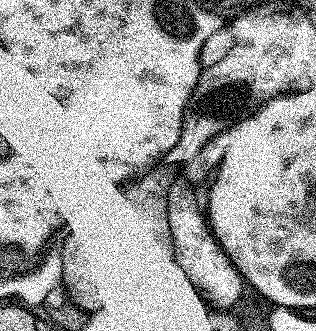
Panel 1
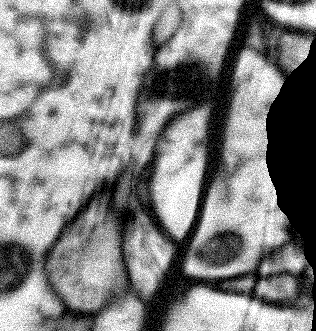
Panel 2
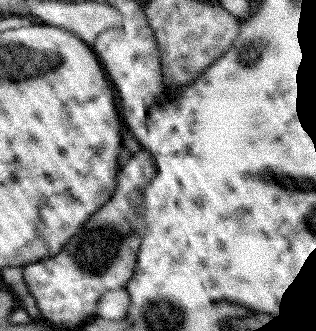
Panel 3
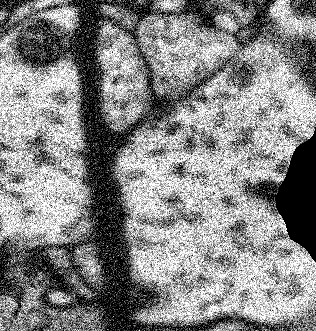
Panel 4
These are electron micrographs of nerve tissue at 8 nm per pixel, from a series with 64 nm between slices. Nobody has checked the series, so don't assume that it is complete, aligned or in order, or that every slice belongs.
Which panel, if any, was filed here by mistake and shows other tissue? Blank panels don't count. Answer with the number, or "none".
none

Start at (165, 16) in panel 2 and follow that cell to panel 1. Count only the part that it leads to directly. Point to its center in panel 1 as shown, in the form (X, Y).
(213, 48)

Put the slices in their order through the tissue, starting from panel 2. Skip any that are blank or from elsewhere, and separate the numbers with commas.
2, 1, 3, 4

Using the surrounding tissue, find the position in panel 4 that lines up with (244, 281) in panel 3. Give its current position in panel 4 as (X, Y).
(247, 298)

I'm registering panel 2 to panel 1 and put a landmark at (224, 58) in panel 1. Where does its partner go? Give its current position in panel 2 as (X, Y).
(177, 29)

